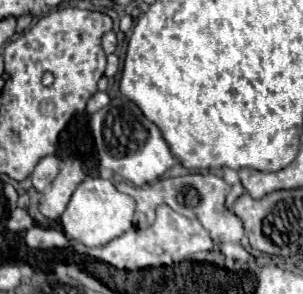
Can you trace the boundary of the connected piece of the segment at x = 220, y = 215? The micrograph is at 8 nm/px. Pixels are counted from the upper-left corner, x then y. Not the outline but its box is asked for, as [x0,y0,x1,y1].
[118,173,244,241]

